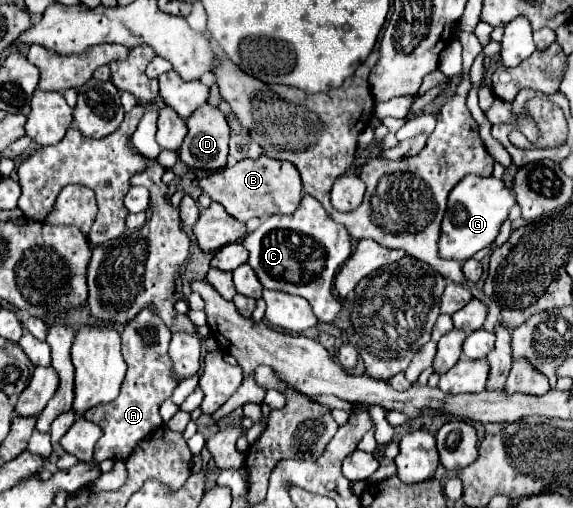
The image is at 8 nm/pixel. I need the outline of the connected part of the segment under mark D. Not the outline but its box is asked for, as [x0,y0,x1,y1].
[180,104,230,170]

